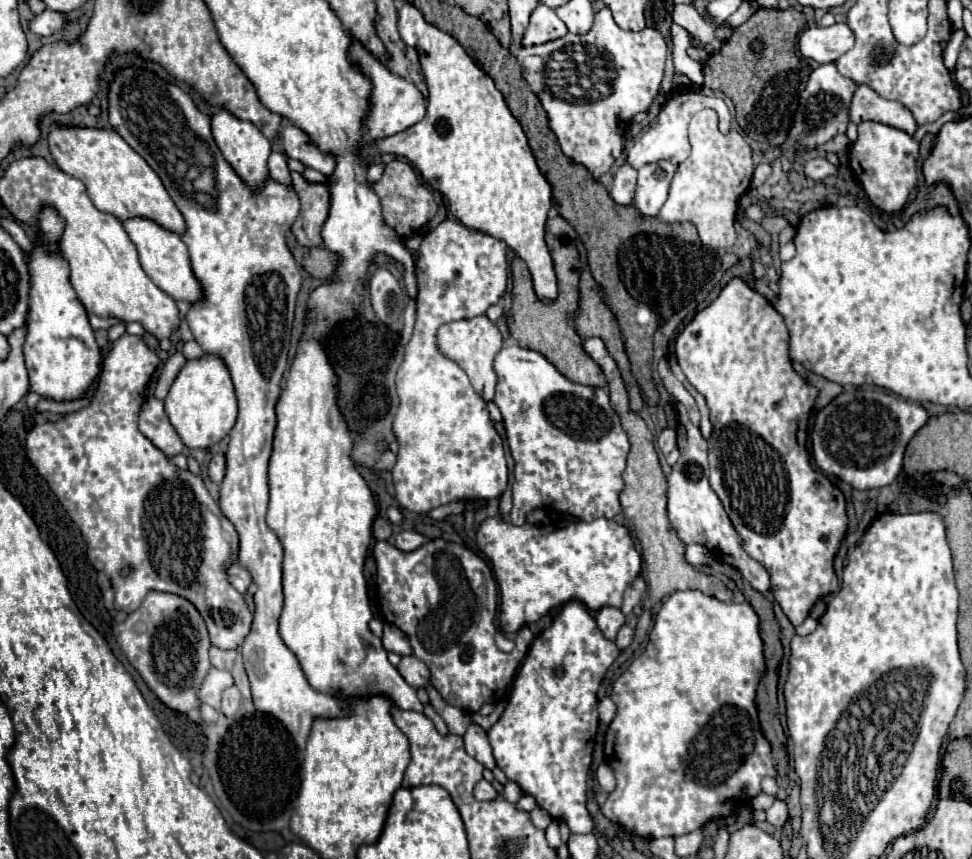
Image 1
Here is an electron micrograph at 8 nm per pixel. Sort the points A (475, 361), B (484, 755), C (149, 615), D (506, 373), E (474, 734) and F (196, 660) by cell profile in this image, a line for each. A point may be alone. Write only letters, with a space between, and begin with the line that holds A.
A
B E
C F
D

